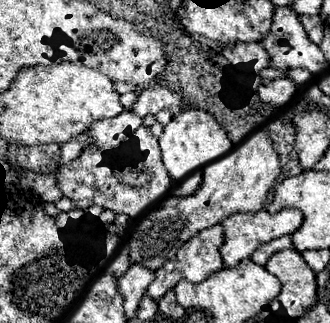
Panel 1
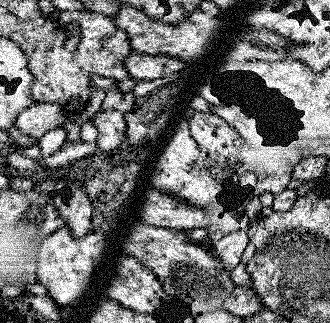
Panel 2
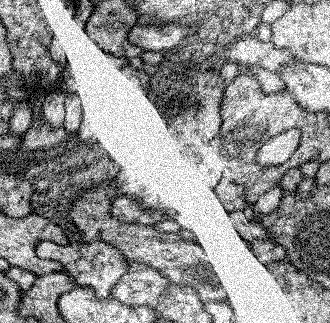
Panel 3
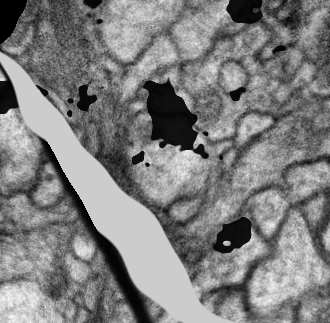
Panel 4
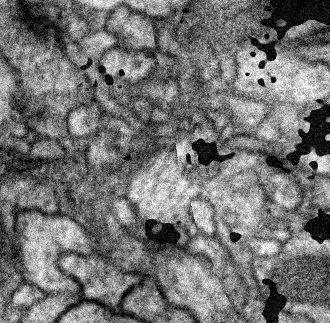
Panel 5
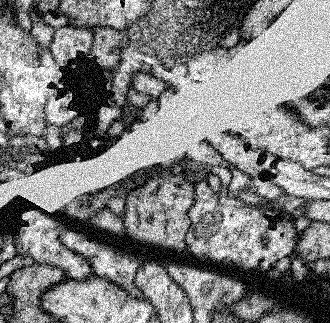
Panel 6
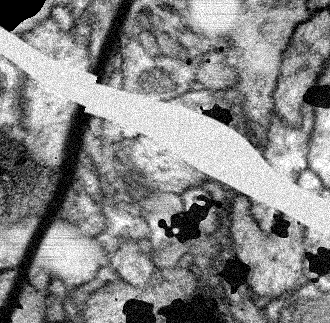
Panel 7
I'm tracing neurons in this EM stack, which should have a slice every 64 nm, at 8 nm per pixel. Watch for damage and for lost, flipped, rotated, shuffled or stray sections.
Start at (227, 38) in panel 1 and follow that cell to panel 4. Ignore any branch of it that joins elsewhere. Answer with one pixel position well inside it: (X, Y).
(20, 149)

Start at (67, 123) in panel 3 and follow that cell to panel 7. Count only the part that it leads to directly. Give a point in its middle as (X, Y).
(132, 265)

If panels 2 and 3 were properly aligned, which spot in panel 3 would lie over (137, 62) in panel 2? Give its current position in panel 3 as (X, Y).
(141, 33)

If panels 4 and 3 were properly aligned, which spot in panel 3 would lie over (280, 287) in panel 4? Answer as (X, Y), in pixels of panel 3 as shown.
(77, 313)

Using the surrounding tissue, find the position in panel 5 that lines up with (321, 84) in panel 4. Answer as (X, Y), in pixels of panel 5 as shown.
(262, 265)

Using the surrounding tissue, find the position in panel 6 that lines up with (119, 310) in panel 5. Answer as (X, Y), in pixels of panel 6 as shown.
(132, 291)

